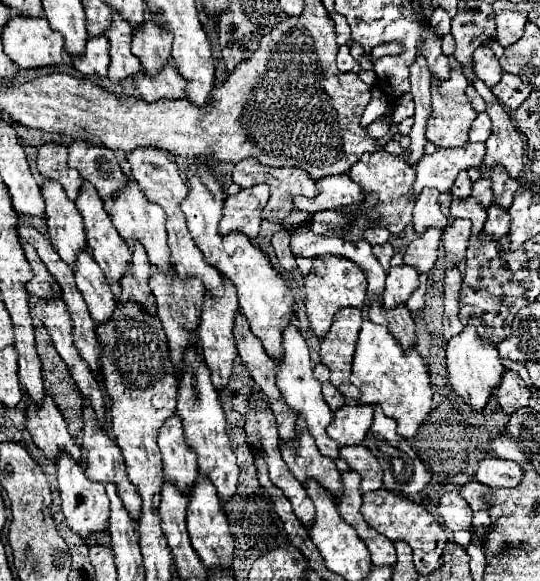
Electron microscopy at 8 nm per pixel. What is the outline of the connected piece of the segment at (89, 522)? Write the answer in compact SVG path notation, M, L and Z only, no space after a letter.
M59 454L57 458L57 482L63 502L61 510L69 522L69 528L77 532L81 538L87 538L93 532L105 532L109 518L109 498L105 494L105 486L101 482L91 482L85 476L85 468L67 454Z

